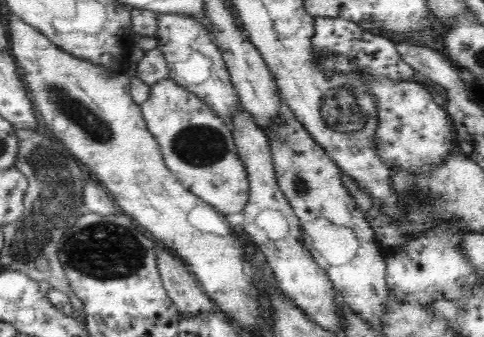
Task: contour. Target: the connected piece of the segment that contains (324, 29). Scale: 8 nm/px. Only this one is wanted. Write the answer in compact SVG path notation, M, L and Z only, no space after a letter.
M314 16L315 32L312 37L312 48L320 53L322 59L328 54L340 53L354 59L354 63L362 70L372 73L374 78L386 77L394 81L409 80L414 76L415 70L401 59L396 48L396 42L384 34L372 33L362 29L359 23L346 20L342 17L330 18L326 16Z

